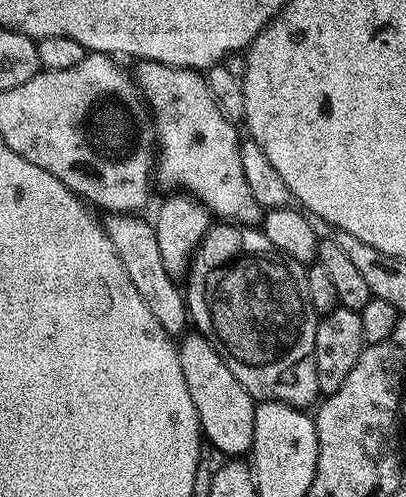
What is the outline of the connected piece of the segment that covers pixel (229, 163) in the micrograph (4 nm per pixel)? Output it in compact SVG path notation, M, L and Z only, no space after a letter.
M137 61L135 67L135 80L141 86L155 118L155 145L159 150L155 157L156 184L166 185L169 191L184 190L196 197L214 218L238 225L260 226L263 210L259 203L255 203L255 195L251 195L251 187L247 187L247 179L243 176L242 138L237 137L238 126L223 117L211 97L204 76L195 69L180 69L158 61Z

